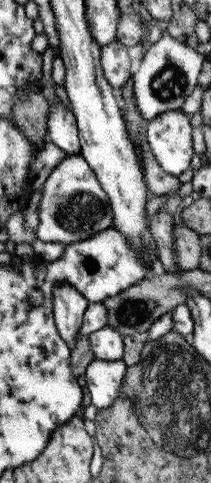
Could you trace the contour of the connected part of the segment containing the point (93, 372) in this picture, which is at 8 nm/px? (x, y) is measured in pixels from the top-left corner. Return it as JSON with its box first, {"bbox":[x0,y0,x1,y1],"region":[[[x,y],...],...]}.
{"bbox":[84,358,127,408],"region":[[[95,358],[87,365],[84,380],[90,392],[91,402],[97,408],[109,408],[115,402],[127,367],[122,358],[116,361]]]}

